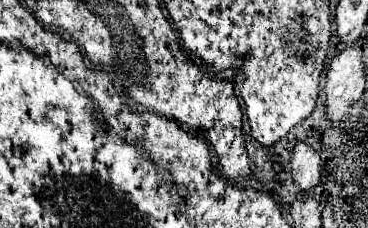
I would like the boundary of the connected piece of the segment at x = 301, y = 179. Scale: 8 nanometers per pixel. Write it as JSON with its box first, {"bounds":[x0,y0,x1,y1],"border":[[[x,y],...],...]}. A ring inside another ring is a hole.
{"bounds":[291,142,321,192],"border":[[[299,142],[293,150],[293,158],[291,158],[291,166],[293,166],[293,180],[299,186],[299,190],[307,192],[311,190],[315,184],[319,184],[321,178],[321,156],[319,152],[307,144],[307,142]]]}

